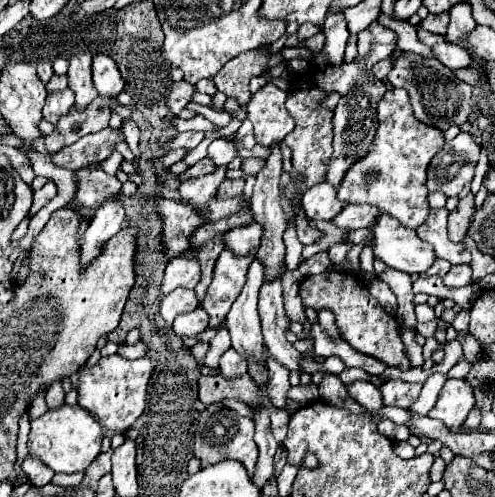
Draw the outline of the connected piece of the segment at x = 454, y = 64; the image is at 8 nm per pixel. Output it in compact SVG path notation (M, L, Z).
M453 43L435 45L435 47L433 47L433 53L435 53L435 57L437 57L443 65L447 65L447 67L451 67L451 69L471 67L471 61L473 61L473 59L467 55L465 49L457 47L457 45L453 45Z

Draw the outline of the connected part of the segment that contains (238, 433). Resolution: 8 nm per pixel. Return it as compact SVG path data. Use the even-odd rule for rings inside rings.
M213 403L199 417L197 431L195 431L195 455L201 459L203 467L219 463L223 459L237 459L245 465L245 469L251 477L255 471L257 457L259 457L259 451L253 441L253 433L255 433L255 423L249 417L241 417L235 411L219 405L219 403Z

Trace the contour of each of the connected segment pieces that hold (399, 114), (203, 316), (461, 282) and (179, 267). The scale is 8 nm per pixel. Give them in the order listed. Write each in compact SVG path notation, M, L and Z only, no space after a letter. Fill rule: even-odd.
M391 89L381 97L377 105L377 119L379 127L367 155L345 171L337 197L345 203L369 203L381 213L395 217L401 225L417 229L429 215L425 169L439 147L443 147L443 133L415 119L409 95L403 89Z
M197 307L195 311L189 311L189 313L181 313L173 321L173 331L177 337L181 337L181 335L195 337L205 329L207 329L207 313L201 307Z
M467 265L451 267L451 271L443 279L445 287L465 287L471 281L473 281L473 273L471 273L471 267L467 267Z
M175 257L169 261L167 269L165 269L165 277L163 277L163 285L161 291L171 293L171 289L175 287L187 287L193 289L201 279L201 269L197 259L189 259L189 257Z

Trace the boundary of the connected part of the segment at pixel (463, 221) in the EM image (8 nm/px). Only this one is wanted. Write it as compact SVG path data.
M469 193L467 197L459 201L457 209L449 213L449 239L451 241L463 241L473 213L475 213L475 195Z

